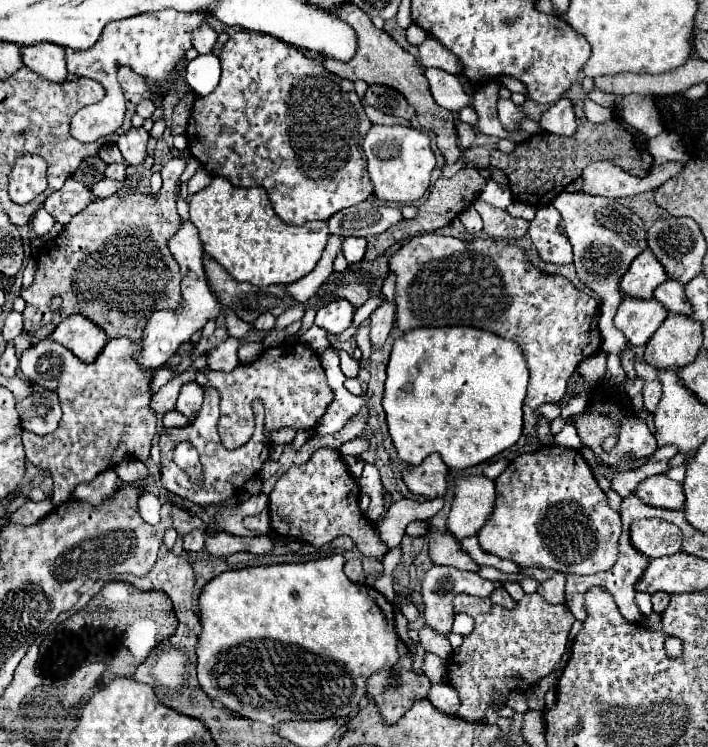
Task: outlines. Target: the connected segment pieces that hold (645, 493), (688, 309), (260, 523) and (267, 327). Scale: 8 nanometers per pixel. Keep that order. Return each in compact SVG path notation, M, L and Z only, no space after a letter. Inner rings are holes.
M654 475L644 479L638 485L636 495L640 497L642 503L660 507L660 509L682 509L684 505L682 485L668 479L666 475Z
M668 279L666 283L662 283L656 291L654 291L654 299L658 299L668 311L672 313L684 313L684 315L692 315L692 305L686 299L684 293L684 285L676 283L674 279Z
M268 509L258 513L258 515L244 517L244 527L252 529L252 531L258 531L258 535L267 534L271 530Z
M264 313L254 321L254 327L258 331L272 331L276 327L276 317L272 313Z

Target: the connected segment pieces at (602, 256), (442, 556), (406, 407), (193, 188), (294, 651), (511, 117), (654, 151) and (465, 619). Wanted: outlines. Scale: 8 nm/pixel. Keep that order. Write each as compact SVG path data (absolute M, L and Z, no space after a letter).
M560 193L560 229L568 237L574 249L574 267L578 279L590 287L594 293L600 295L600 333L602 333L602 351L608 353L608 375L606 385L620 389L626 379L626 373L620 365L618 353L626 347L626 337L614 327L614 315L622 301L620 295L620 279L628 271L630 263L646 249L646 231L644 223L638 215L634 215L628 207L618 203L616 199L608 197L592 197L580 193Z
M428 527L428 555L434 565L448 565L464 571L478 571L480 565L474 563L474 559L462 551L458 539L446 531L434 531Z
M420 327L402 333L392 347L382 407L398 457L420 465L430 453L440 453L450 469L466 469L512 447L522 435L522 403L528 367L516 343L472 327Z
M200 167L194 175L192 175L192 179L188 181L188 193L192 195L192 193L198 193L200 189L204 189L208 183L210 183L210 179L212 179L212 175L204 169L204 167Z
M332 555L326 559L306 561L306 563L282 563L282 565L264 565L264 567L248 567L248 569L234 569L224 571L218 577L210 579L204 589L200 591L200 621L202 621L202 633L198 635L196 645L196 657L198 657L198 681L202 691L214 699L220 701L222 707L228 711L260 721L264 725L276 725L280 721L320 721L320 719L336 719L336 717L352 717L358 711L358 703L366 693L366 681L372 673L376 673L382 667L392 667L398 661L396 651L396 629L394 629L394 607L370 585L358 585L352 583L344 575L344 557Z
M498 99L496 103L499 111L499 119L504 123L504 127L510 131L520 129L518 121L524 119L524 113L520 111L518 105L514 105L510 99Z
M660 133L658 137L648 141L648 151L654 157L654 165L664 165L664 163L686 163L690 157L676 133Z
M458 613L458 615L454 617L454 627L452 627L452 631L454 631L454 633L460 633L460 635L468 635L472 629L474 629L474 619L472 619L470 615Z

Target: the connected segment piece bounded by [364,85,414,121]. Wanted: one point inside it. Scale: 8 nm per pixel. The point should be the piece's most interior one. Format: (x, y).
(388, 100)

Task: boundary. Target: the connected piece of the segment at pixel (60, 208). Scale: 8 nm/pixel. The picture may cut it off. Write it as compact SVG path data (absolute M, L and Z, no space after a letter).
M68 179L60 191L54 191L50 197L46 197L44 209L48 209L56 223L64 227L76 213L84 211L84 207L88 207L88 203L94 203L96 199L98 197L94 197L84 183Z

